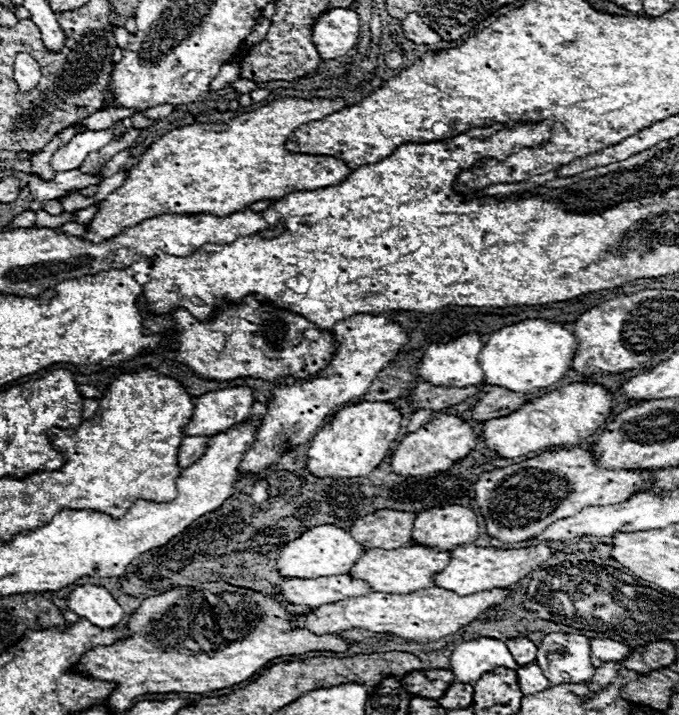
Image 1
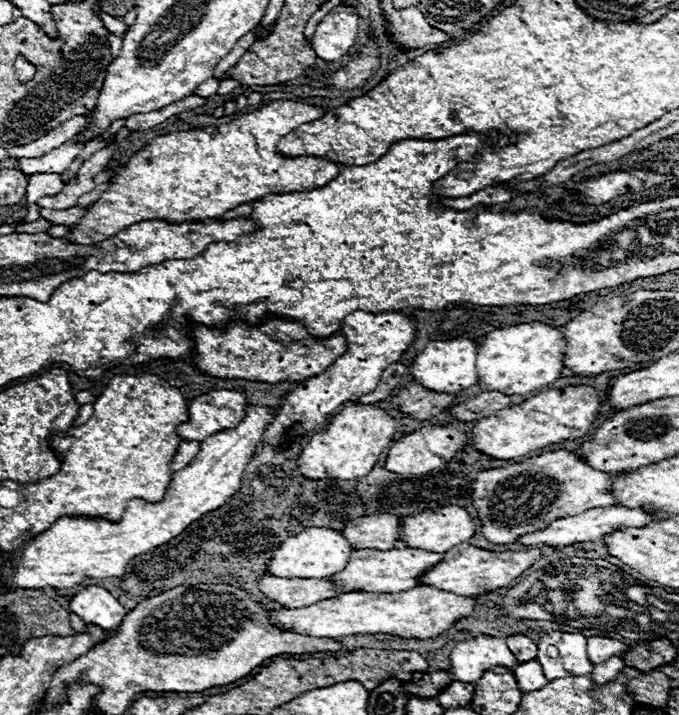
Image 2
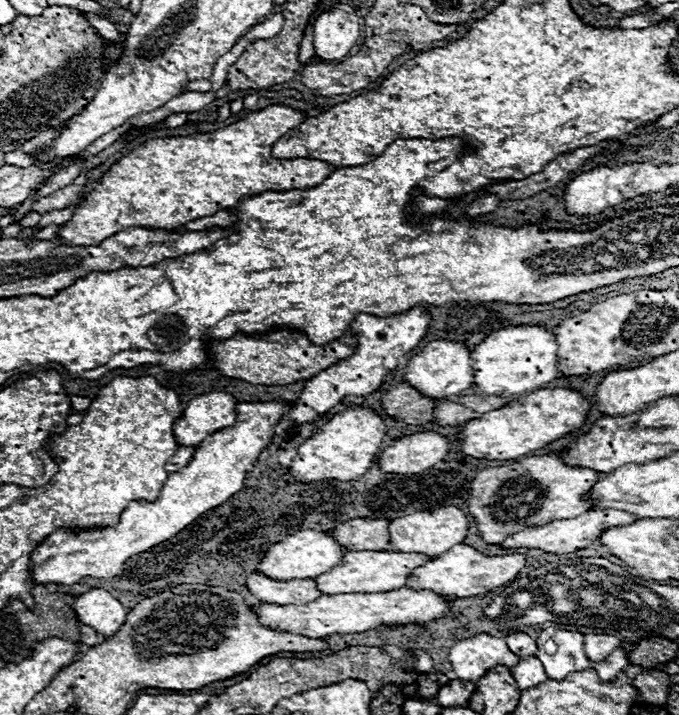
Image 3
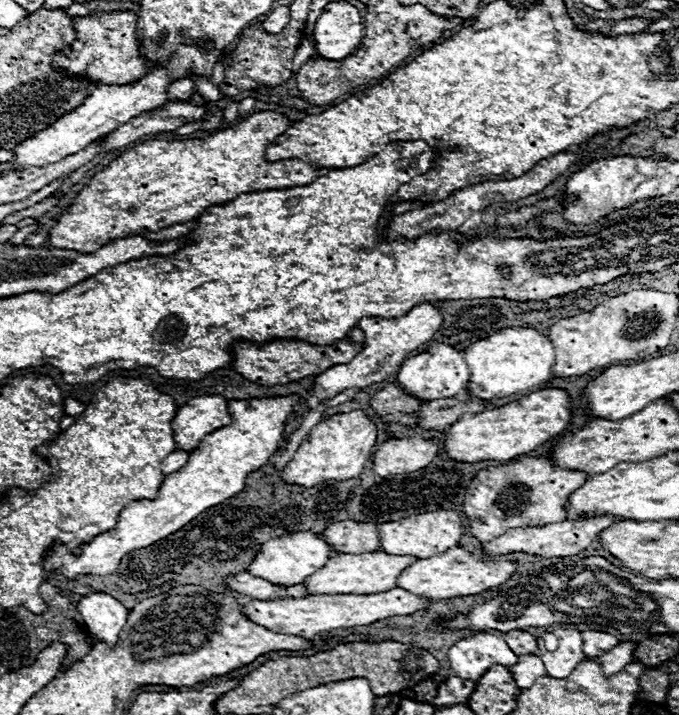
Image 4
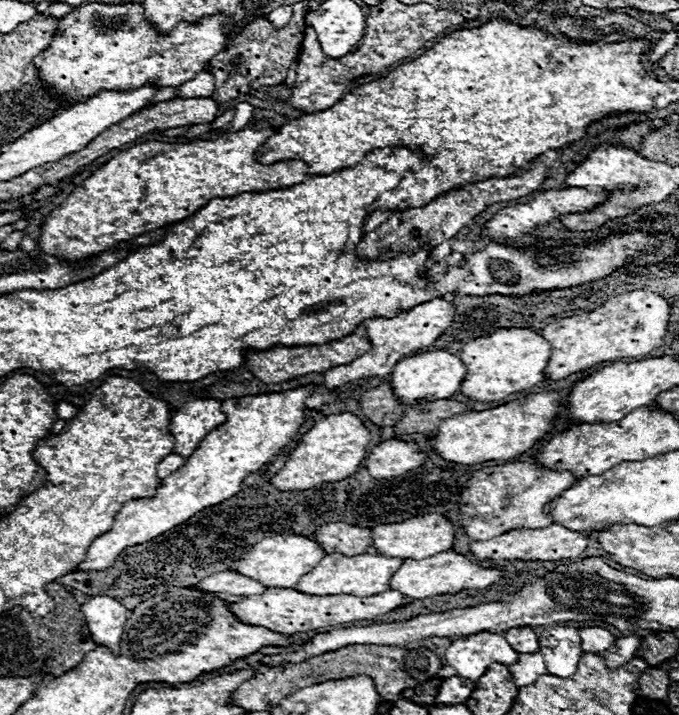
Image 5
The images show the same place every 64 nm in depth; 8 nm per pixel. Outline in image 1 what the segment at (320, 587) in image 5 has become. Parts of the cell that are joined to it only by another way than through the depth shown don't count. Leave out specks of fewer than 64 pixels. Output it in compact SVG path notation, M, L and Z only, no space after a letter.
M402 546L394 550L380 550L370 548L366 550L350 568L350 576L360 578L370 584L374 592L386 592L386 594L408 594L416 592L420 588L430 588L432 576L440 572L450 560L450 552L436 552L434 548L416 548L416 546Z

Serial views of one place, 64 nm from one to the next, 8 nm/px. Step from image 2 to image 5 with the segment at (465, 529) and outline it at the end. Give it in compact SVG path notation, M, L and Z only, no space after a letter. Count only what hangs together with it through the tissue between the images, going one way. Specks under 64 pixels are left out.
M418 516L396 524L382 524L372 528L372 548L376 554L388 556L388 558L412 558L422 560L428 556L434 556L438 552L446 552L452 548L454 542L454 526L444 516Z

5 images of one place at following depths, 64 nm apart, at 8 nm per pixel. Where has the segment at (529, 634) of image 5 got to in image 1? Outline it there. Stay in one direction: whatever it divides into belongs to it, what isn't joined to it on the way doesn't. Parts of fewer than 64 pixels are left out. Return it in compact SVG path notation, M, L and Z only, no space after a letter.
M510 638L510 640L506 640L506 644L508 644L508 650L512 652L512 656L516 658L518 664L530 664L530 662L536 660L538 648L532 640L528 640L528 638Z

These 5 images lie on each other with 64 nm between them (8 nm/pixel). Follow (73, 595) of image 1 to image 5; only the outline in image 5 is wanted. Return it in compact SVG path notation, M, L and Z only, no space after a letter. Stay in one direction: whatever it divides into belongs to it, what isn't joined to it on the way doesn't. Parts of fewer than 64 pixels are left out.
M92 596L82 604L82 612L92 640L98 646L106 646L112 654L120 656L120 642L130 610L126 610L118 600L110 596Z

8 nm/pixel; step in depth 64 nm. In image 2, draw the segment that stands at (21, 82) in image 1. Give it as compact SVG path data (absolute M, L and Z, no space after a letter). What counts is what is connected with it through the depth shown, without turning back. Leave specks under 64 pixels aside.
M18 58L14 68L16 68L16 76L18 76L20 80L30 80L30 78L34 76L34 72L36 72L36 68L34 68L32 64L28 64L24 58Z

